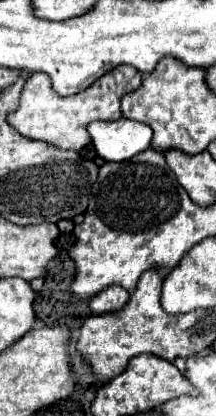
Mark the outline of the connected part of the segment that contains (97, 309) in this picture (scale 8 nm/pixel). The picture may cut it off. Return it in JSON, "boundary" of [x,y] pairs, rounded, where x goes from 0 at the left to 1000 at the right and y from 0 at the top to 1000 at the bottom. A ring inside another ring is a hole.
{"boundary":[[[509,690],[417,719],[417,743],[454,757],[528,752],[528,748],[556,748],[593,728],[593,719],[602,719],[602,704],[583,695]]]}

